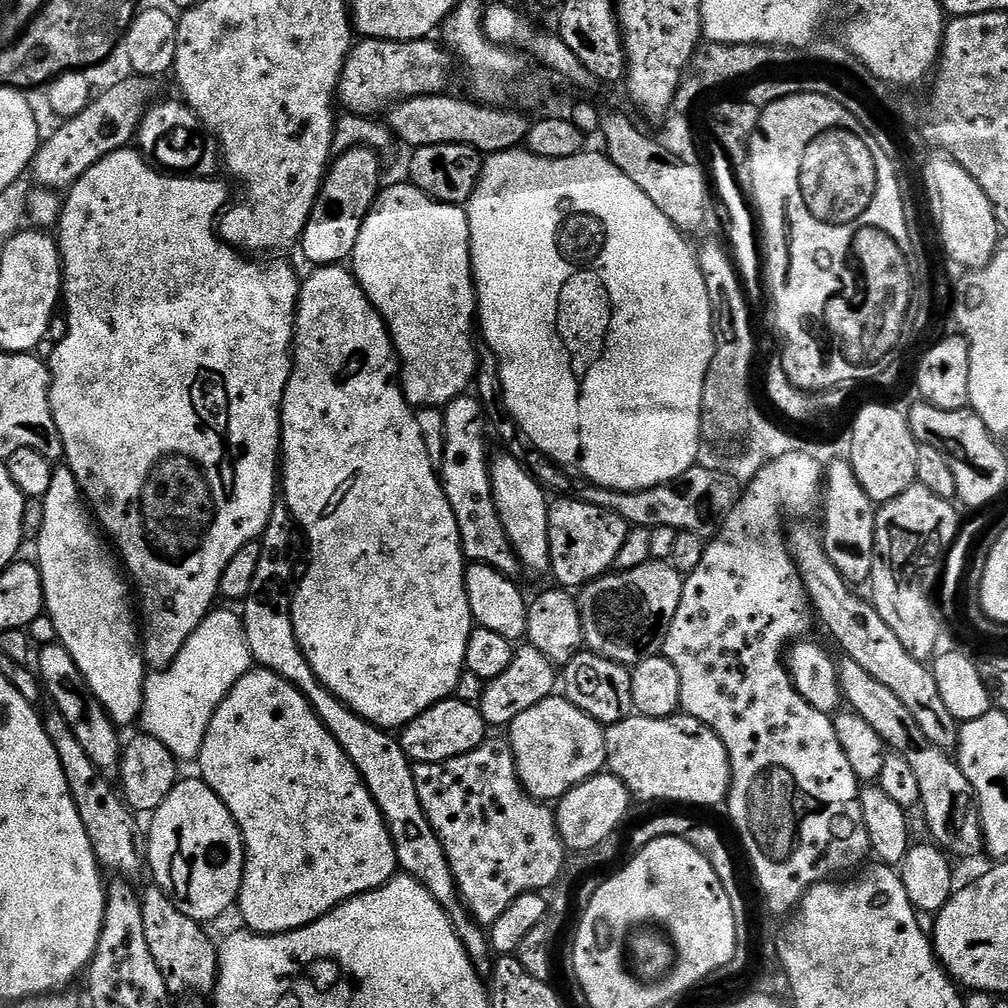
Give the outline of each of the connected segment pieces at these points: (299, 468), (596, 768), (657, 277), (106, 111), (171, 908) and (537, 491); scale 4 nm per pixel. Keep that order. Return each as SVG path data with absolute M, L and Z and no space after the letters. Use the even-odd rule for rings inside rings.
M339 264L320 266L312 270L308 277L303 277L300 298L296 302L294 344L292 373L284 391L284 404L280 407L282 500L288 505L310 549L310 563L292 598L294 634L302 654L306 656L306 662L310 664L310 670L329 694L336 696L345 707L375 728L403 730L428 708L449 699L466 671L466 646L470 642L474 621L470 602L466 598L466 557L460 544L458 522L454 518L454 510L450 510L438 469L430 462L430 454L426 454L426 442L422 442L422 433L418 431L416 412L404 396L402 365L392 345L392 335L347 267Z
M556 699L543 700L538 706L526 710L526 714L520 714L510 726L509 732L512 733L508 736L509 742L507 741L516 763L520 784L537 802L559 802L572 788L577 788L580 784L601 775L608 763L608 737L602 725L582 710L575 708L568 699Z
M513 150L510 152L493 152L484 161L484 169L478 178L478 186L474 194L468 199L466 211L470 222L470 254L472 255L472 277L476 283L476 311L478 313L478 328L484 331L484 340L488 348L493 352L494 363L500 369L502 378L502 390L504 401L510 410L512 417L518 422L520 431L529 444L537 452L544 453L549 460L571 470L573 473L581 472L592 484L600 488L609 488L612 492L637 492L643 494L653 488L661 487L663 484L671 484L680 479L681 476L697 467L696 455L700 452L702 437L700 435L700 411L702 410L702 386L706 374L710 370L710 362L716 353L716 328L712 325L712 307L710 306L710 294L706 290L706 278L700 269L700 262L697 253L690 245L684 244L685 233L669 225L666 214L646 198L644 191L637 186L626 174L618 170L611 162L606 162L603 155L589 156L589 151L582 151L574 158L542 158L527 150Z
M144 78L120 80L112 84L104 93L97 95L82 110L82 114L63 121L60 129L52 137L45 139L36 157L32 160L30 176L37 180L39 187L44 190L67 190L74 182L94 166L104 156L127 148L137 139L140 123L144 113L150 107L148 100L149 81Z
M158 887L149 888L149 892L142 896L142 926L146 934L146 942L150 946L150 954L154 954L154 962L158 970L162 970L162 978L169 993L176 998L211 997L216 991L221 953L216 952L211 938L200 929L203 927L197 921L186 918L176 909L172 897Z
M507 454L493 455L490 460L492 469L492 497L498 510L498 518L506 530L506 538L512 544L517 558L525 569L532 572L547 573L552 567L550 562L550 507L549 493L534 477L524 469L518 458Z

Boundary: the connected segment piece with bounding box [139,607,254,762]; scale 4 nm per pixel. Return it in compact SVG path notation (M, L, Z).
M218 608L209 611L204 621L194 630L194 634L190 634L186 646L182 646L171 666L153 671L144 681L144 705L140 711L139 723L144 724L143 731L147 735L162 742L162 746L166 746L166 750L170 750L170 754L180 762L195 761L199 757L202 742L221 702L228 697L232 687L254 667L241 613Z

